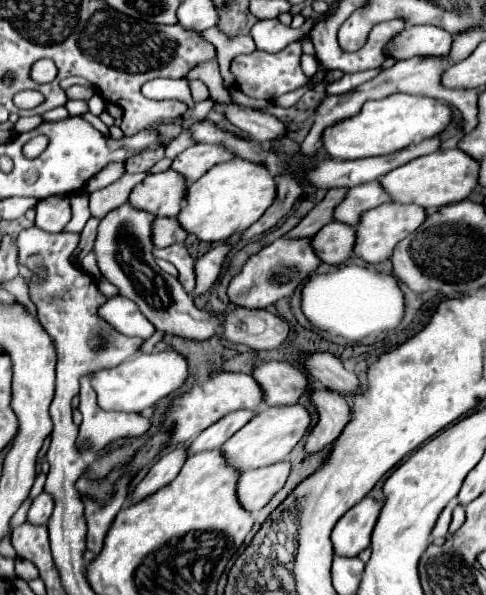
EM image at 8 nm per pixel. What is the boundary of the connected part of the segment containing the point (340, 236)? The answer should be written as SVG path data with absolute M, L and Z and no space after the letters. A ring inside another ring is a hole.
M330 222L314 236L314 250L326 264L342 264L352 256L356 228Z

